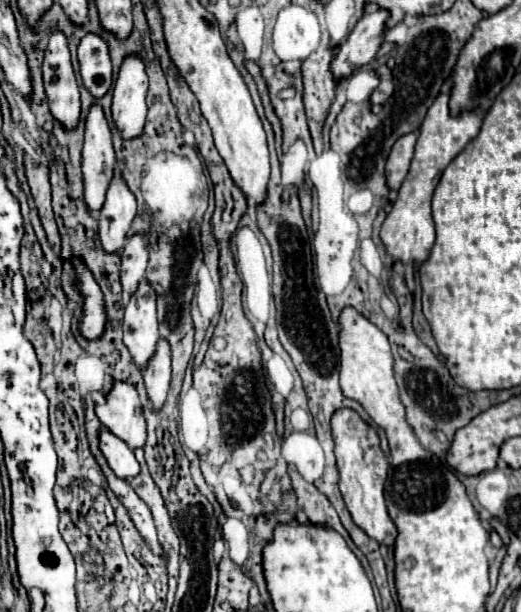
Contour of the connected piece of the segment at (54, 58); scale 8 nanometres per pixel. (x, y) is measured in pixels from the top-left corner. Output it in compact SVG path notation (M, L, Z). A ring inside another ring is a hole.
M61 31L49 35L43 59L43 81L53 117L65 127L75 127L81 113L79 85L71 63L69 41Z

